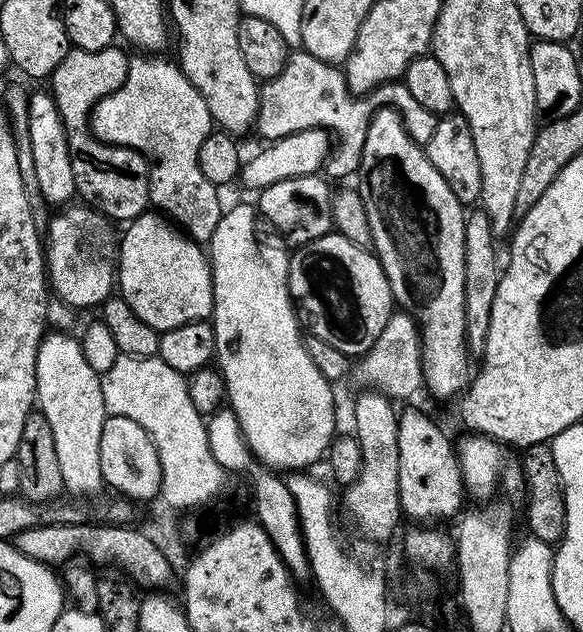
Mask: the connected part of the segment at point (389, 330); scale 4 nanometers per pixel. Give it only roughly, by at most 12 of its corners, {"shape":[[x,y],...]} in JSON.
{"shape":[[392,313],[353,374],[392,400],[424,389],[415,319]]}

